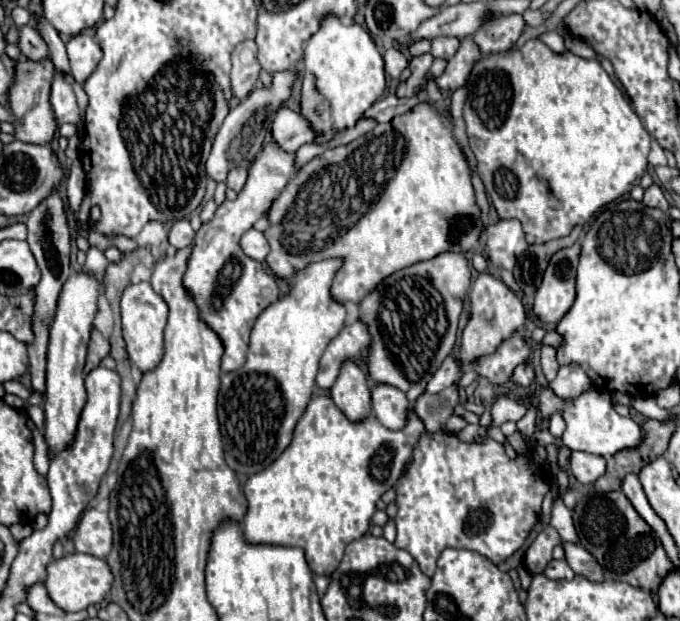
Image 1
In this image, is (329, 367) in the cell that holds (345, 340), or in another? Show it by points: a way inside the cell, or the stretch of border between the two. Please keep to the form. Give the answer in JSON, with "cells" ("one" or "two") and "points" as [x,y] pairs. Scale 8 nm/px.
{"cells":"one","points":[[340,346]]}

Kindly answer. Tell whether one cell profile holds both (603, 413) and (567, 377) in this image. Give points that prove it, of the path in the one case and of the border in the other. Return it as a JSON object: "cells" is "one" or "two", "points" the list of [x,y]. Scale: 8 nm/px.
{"cells":"two","points":[[549,385],[558,397],[563,397],[565,400],[573,399],[580,395],[580,393],[588,392],[594,388]]}

